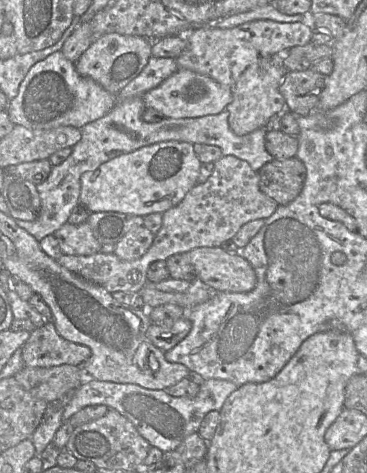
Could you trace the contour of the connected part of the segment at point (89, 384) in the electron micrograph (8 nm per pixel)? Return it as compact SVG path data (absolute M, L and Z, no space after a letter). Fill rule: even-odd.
M87 378L72 391L69 400L65 402L65 406L62 410L62 423L66 422L73 414L86 406L104 405L108 409L118 411L121 415L129 419L137 429L138 433L151 446L156 447L163 452L173 451L180 446L187 436L198 431L203 418L208 412L213 410L220 411L228 396L238 388L238 386L231 381L213 378L205 379L199 387L199 393L193 398L175 397L164 390L153 390L136 384L123 384Z

